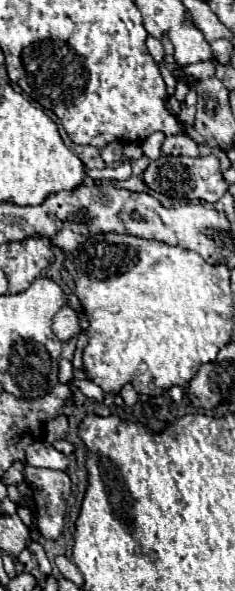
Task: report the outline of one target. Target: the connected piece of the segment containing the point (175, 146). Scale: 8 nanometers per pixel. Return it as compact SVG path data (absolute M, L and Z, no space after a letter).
M178 134L178 136L168 136L162 144L162 154L172 154L172 156L198 156L198 146L196 142L192 142L192 138L188 138L186 134Z

